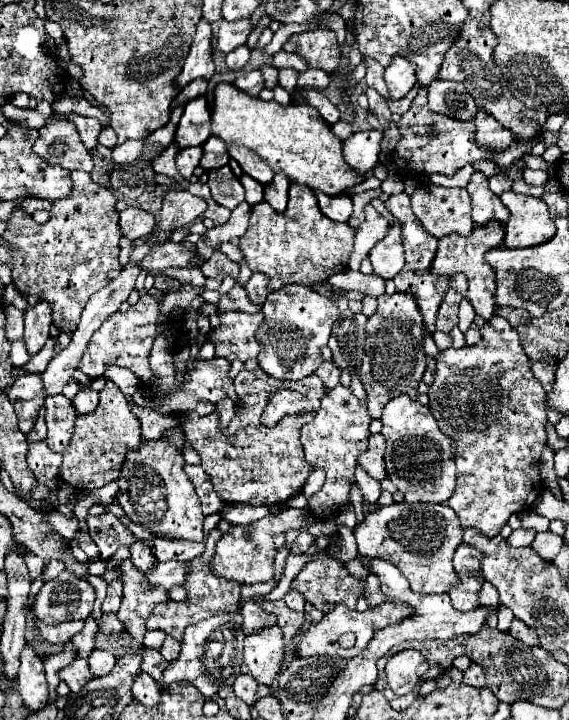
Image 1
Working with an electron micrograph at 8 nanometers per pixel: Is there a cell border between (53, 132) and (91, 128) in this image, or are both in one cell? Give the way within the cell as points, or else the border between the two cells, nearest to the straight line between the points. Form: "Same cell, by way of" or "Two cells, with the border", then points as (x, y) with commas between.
Two cells, with the border (68, 119), (72, 121), (72, 123), (76, 124), (76, 127), (80, 132), (81, 140), (84, 144), (84, 147), (87, 147), (87, 150), (93, 154)

